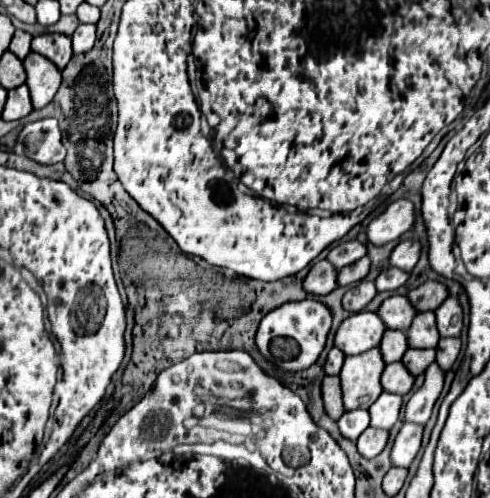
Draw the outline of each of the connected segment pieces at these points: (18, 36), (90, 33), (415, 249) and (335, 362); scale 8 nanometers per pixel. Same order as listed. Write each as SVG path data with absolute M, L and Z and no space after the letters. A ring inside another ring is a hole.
M15 31L13 39L11 39L11 45L9 45L9 51L15 53L19 59L23 59L31 51L29 45L31 45L31 35L25 33L25 31Z
M79 25L71 37L73 53L87 53L95 43L95 25Z
M401 241L393 249L393 253L389 255L389 265L397 267L397 269L405 269L407 273L411 273L411 269L415 267L415 263L419 259L419 251L421 251L419 241Z
M333 347L329 351L329 355L327 355L327 361L325 361L325 373L327 375L339 375L341 365L343 365L343 359L345 359L345 355L339 349Z

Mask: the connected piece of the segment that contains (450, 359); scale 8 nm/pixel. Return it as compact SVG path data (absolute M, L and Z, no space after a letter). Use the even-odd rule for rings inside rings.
M449 337L449 339L441 339L437 345L437 363L443 371L449 371L451 365L455 363L455 359L459 357L461 351L461 341L459 337Z

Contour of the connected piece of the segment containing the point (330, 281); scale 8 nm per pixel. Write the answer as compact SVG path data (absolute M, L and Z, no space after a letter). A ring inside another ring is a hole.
M317 261L303 281L309 295L327 295L337 287L337 271L329 261Z

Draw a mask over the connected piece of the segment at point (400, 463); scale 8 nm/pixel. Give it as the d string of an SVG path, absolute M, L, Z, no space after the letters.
M403 423L401 431L395 439L395 445L391 449L391 463L395 467L407 469L413 463L413 459L417 457L419 449L421 449L421 433L423 433L421 425Z

